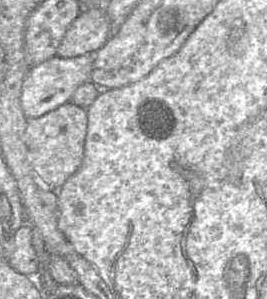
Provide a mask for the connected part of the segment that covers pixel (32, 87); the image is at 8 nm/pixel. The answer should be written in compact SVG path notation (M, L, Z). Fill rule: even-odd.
M85 54L72 58L54 56L29 69L22 85L21 106L27 118L38 118L59 106L71 102L75 90L90 80L94 54Z

